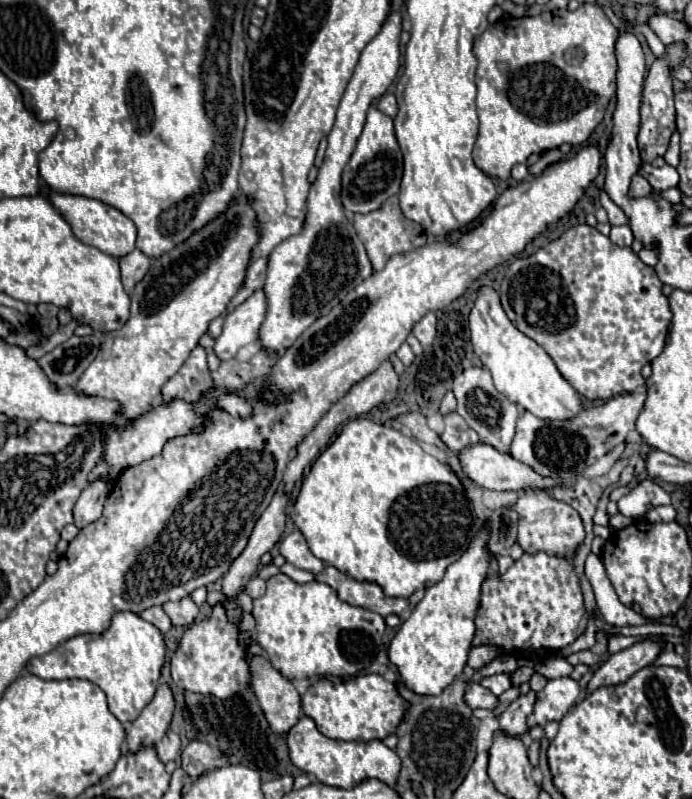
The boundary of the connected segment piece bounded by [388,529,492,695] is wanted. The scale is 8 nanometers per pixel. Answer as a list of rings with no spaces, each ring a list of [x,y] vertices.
[[[482,529],[472,547],[448,567],[444,579],[432,585],[412,609],[388,647],[390,661],[398,667],[406,689],[418,695],[440,695],[464,669],[474,637],[474,613],[480,601],[480,585],[490,575],[492,561],[486,553],[488,531]]]

